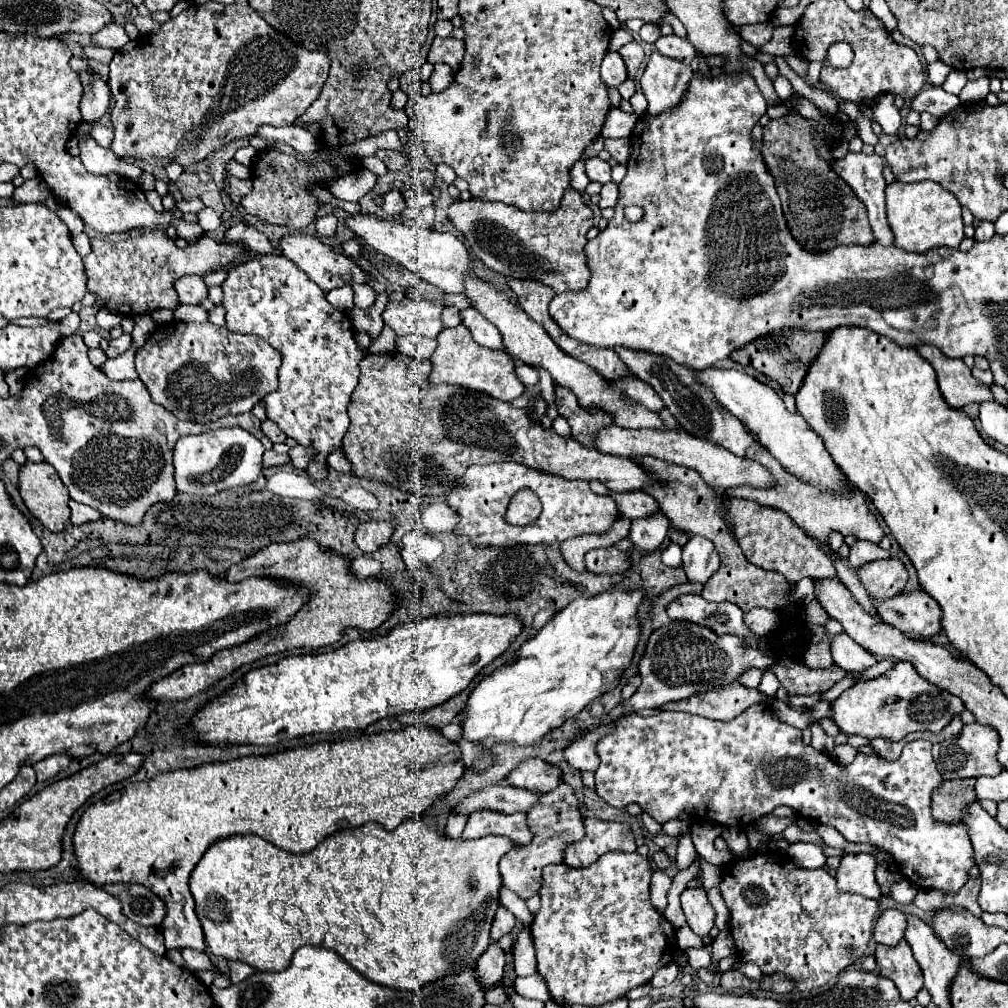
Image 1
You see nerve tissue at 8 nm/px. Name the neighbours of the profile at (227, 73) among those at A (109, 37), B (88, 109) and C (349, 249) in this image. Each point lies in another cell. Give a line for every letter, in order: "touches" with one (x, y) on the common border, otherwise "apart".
A: touches (123, 46)
B: touches (111, 96)
C: apart

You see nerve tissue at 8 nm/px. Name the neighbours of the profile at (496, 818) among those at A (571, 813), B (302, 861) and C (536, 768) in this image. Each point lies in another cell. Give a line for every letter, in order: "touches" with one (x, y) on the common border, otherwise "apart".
A: touches (530, 830)
B: touches (490, 834)
C: apart

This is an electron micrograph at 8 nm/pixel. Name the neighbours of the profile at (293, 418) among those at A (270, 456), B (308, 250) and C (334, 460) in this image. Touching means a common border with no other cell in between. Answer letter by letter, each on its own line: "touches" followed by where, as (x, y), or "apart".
A: apart
B: touches (304, 272)
C: touches (329, 452)

